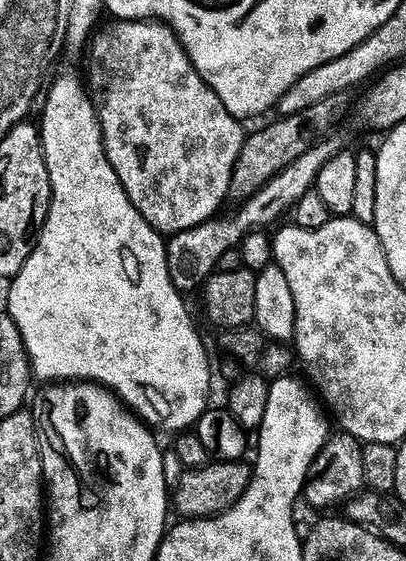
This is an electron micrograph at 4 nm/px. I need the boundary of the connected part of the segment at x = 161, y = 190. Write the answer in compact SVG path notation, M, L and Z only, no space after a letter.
M114 20L107 28L102 26L95 31L88 45L89 52L90 80L88 79L88 88L98 109L108 162L112 162L112 170L116 170L116 178L120 178L120 186L124 186L132 206L136 206L136 210L140 210L142 217L156 231L163 234L192 230L196 226L214 219L223 211L222 203L227 203L233 168L236 166L237 159L240 158L240 150L246 145L248 132L247 129L242 129L245 128L243 121L237 120L232 114L228 114L228 110L224 110L224 102L220 102L220 98L216 98L216 90L212 90L212 86L208 86L208 82L204 82L204 78L200 78L200 74L192 66L184 46L178 41L177 34L170 29L168 24L157 20Z

